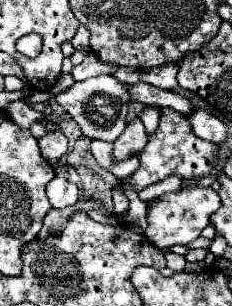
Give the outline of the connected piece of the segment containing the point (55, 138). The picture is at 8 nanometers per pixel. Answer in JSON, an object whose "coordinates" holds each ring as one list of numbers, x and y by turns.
{"coordinates":[[52,131,44,139,40,139,40,149,42,149,44,159,54,165,62,155,66,155,68,139,60,131]]}

